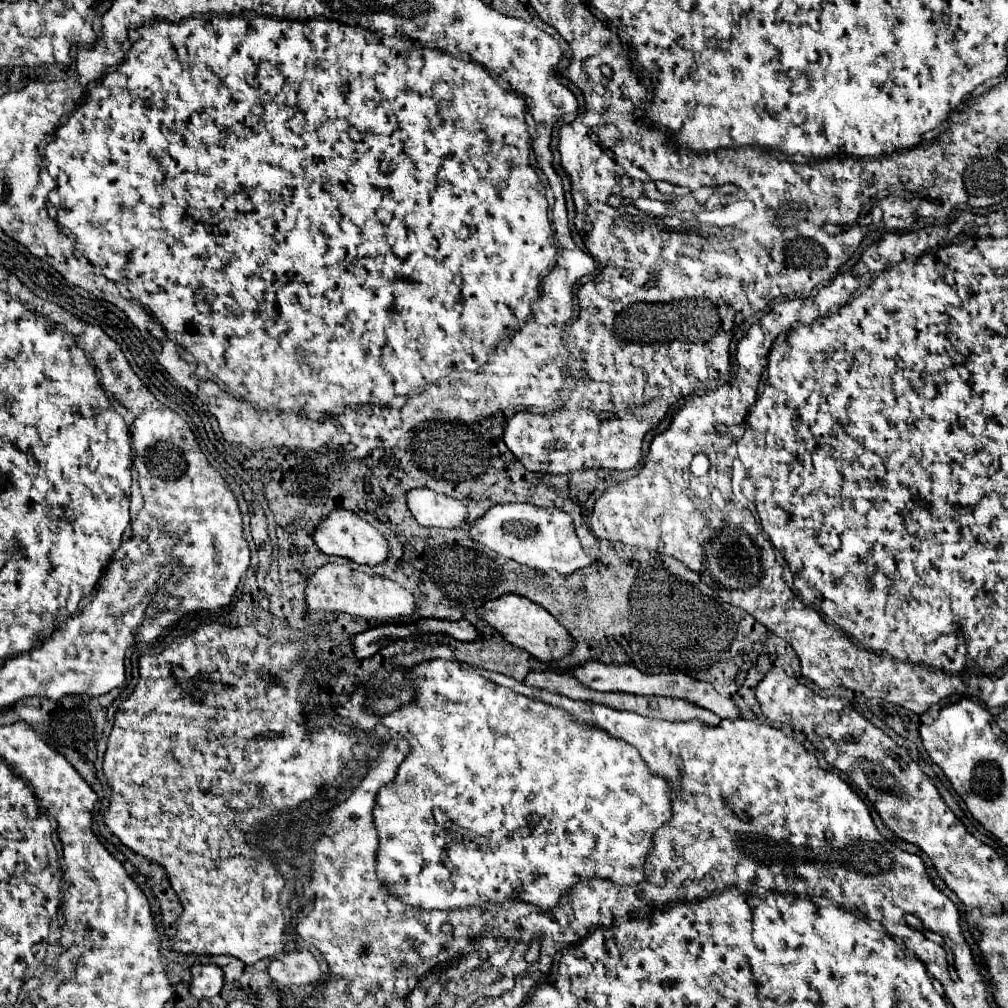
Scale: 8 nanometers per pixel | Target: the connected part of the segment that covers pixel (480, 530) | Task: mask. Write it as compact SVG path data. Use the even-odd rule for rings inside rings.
M528 503L494 505L468 527L468 533L472 539L496 551L498 555L504 555L516 563L528 565L544 573L554 569L558 573L570 575L576 569L588 567L592 563L574 533L570 515L560 509L546 509Z

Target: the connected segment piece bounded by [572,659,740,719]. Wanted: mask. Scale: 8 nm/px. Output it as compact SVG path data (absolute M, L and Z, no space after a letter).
M594 659L588 661L588 663L582 663L578 669L572 671L572 675L586 687L590 689L596 689L596 691L624 691L624 693L634 693L634 695L664 695L664 697L676 697L676 699L686 699L690 703L696 703L712 713L716 713L718 717L722 719L736 719L740 717L736 705L722 697L710 683L704 683L704 681L698 681L698 679L692 679L684 673L670 673L670 675L664 675L664 673L658 673L658 675L648 675L648 673L642 673L642 671L636 671L636 667L632 665L616 665L616 663L596 663Z

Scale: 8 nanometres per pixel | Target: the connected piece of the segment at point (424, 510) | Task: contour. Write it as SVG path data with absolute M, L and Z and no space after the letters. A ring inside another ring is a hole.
M412 489L406 493L408 509L424 527L458 527L466 521L462 501L430 489Z

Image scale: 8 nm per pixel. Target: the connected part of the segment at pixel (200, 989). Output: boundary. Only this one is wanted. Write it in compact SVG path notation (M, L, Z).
M194 963L192 965L192 983L190 983L190 993L196 999L210 999L216 997L222 989L224 975L220 967L216 965L202 965Z

